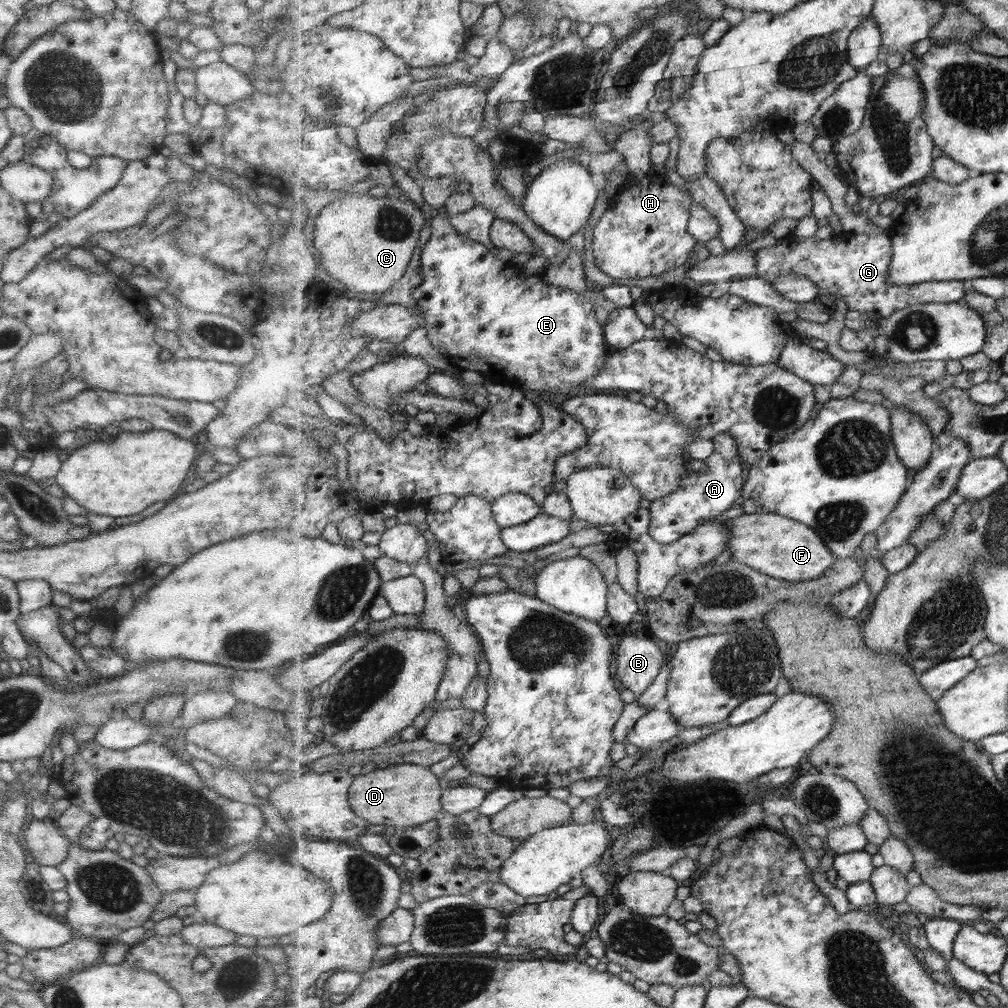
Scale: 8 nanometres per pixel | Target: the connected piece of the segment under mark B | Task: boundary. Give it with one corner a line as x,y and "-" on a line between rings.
641,632
638,634
629,634
623,636
617,650
615,650
615,665
617,678
623,683
623,689
632,691
636,698
640,698
647,688
658,678
663,666
667,664
665,654
661,648
654,642
654,637
649,633

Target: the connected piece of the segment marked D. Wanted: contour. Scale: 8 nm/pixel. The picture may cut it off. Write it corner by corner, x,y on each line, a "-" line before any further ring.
407,763
388,765
355,777
350,788
350,804
353,812
370,824
406,829
438,818
444,810
444,789
443,780
435,776
430,767

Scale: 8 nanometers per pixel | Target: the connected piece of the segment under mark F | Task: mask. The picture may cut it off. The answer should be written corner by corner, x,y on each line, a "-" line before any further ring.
743,513
724,523
730,530
728,549
732,554
731,559
772,578
791,582
818,579
838,561
814,527
793,518
785,518
777,513

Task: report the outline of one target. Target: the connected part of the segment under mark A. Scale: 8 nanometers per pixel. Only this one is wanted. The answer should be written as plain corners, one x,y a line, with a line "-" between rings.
719,433
713,438
713,452
704,460
705,468
697,474
682,478
682,484
673,493
654,500
650,510
650,535
659,542
671,544
683,535
696,530
697,526
707,523
711,518
721,516
739,502
744,491
746,478
743,478
744,460
737,448
736,440
728,433

